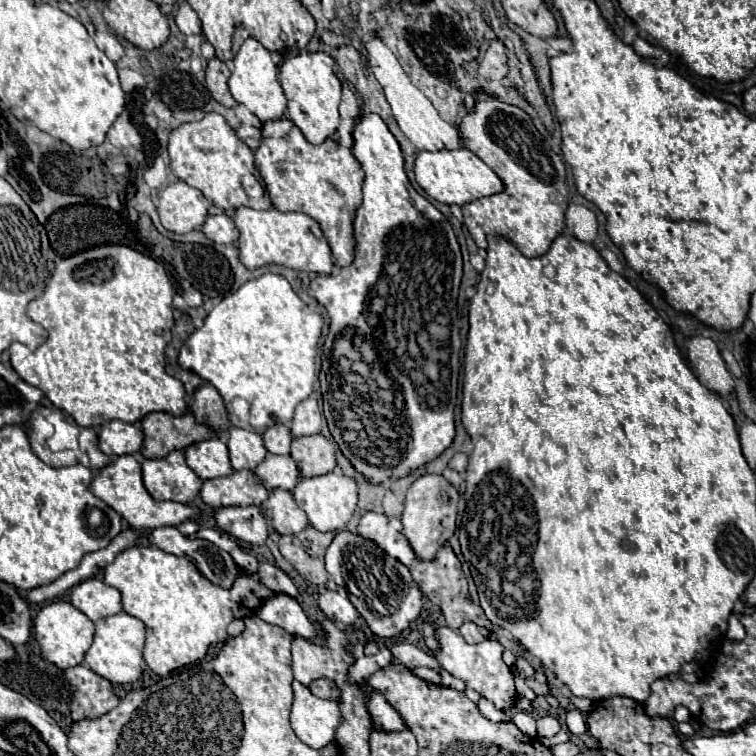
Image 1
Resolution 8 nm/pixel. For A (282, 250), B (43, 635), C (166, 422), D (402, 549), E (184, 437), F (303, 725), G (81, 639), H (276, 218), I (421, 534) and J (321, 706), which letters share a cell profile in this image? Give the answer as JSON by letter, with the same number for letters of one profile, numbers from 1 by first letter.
{"A":1,"B":2,"C":3,"D":4,"E":3,"F":5,"G":2,"H":1,"I":6,"J":5}

